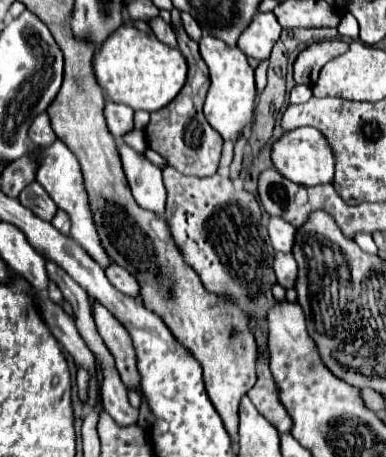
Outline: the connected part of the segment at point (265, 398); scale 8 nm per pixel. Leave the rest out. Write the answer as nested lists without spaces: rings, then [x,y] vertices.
[[[262,359],[256,363],[256,373],[258,381],[250,389],[248,397],[258,409],[260,415],[264,415],[276,429],[278,433],[290,433],[288,427],[292,427],[288,413],[284,413],[284,407],[280,407],[280,399],[276,395],[276,385],[272,383],[272,373],[268,371],[268,359]]]

